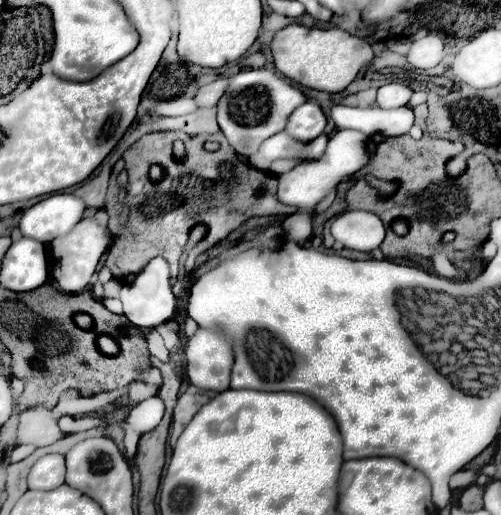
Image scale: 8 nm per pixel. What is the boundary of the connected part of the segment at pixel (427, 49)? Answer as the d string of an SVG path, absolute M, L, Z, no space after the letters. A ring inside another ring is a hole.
M432 31L426 37L414 41L408 61L416 69L432 69L436 67L444 57L444 33Z

